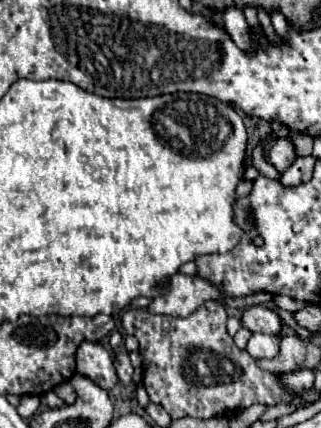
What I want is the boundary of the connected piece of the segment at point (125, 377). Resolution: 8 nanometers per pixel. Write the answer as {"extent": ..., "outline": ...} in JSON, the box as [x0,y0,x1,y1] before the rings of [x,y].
{"extent":[114,350,134,384],"outline":[[[126,350],[118,352],[118,356],[116,356],[116,360],[114,360],[114,366],[116,366],[116,372],[118,372],[120,382],[122,382],[122,384],[130,384],[130,382],[132,382],[134,368],[132,364],[130,364],[130,358],[128,358],[128,352],[126,352]]]}

